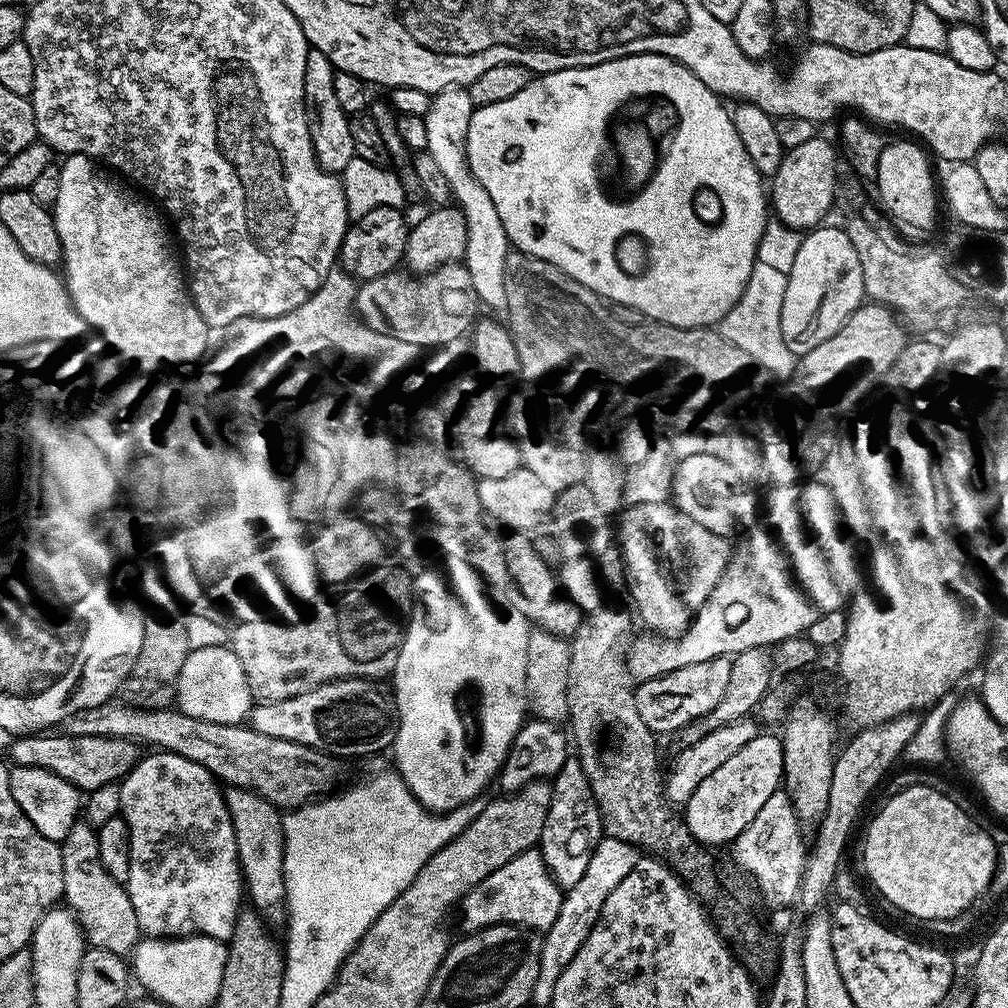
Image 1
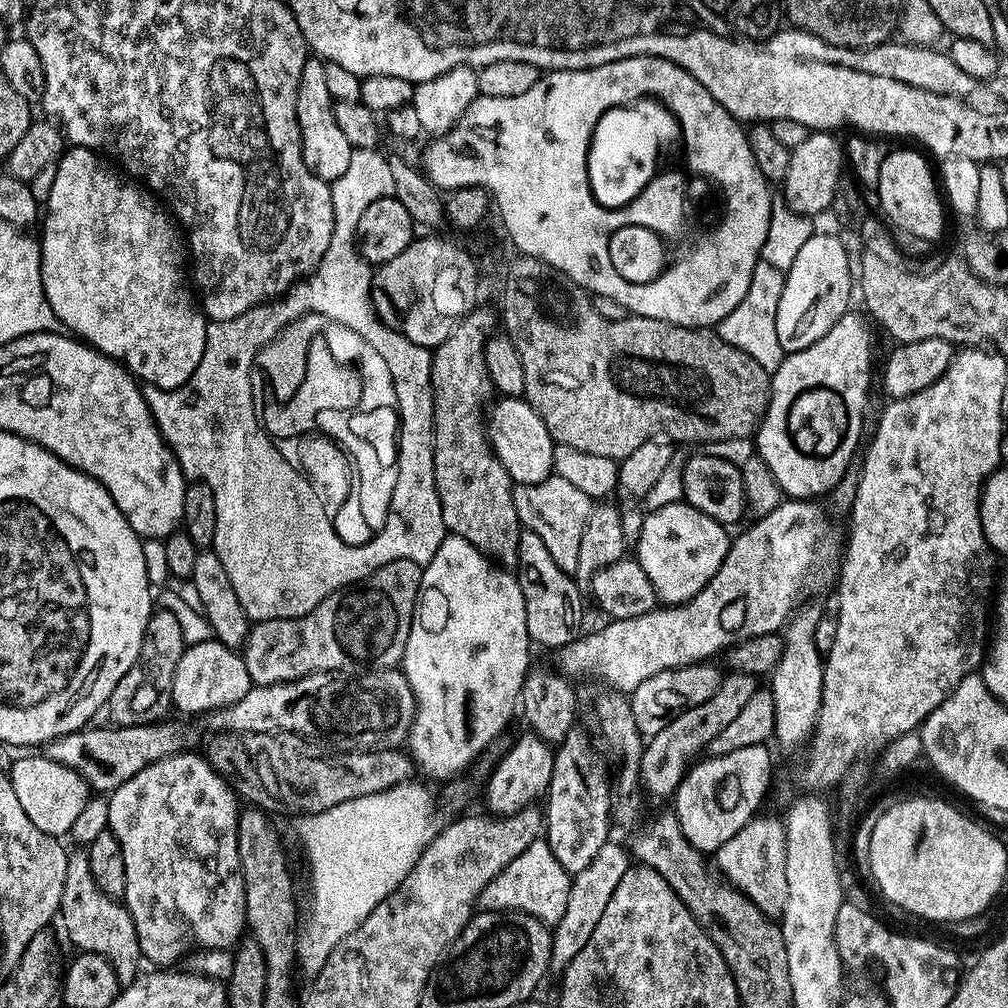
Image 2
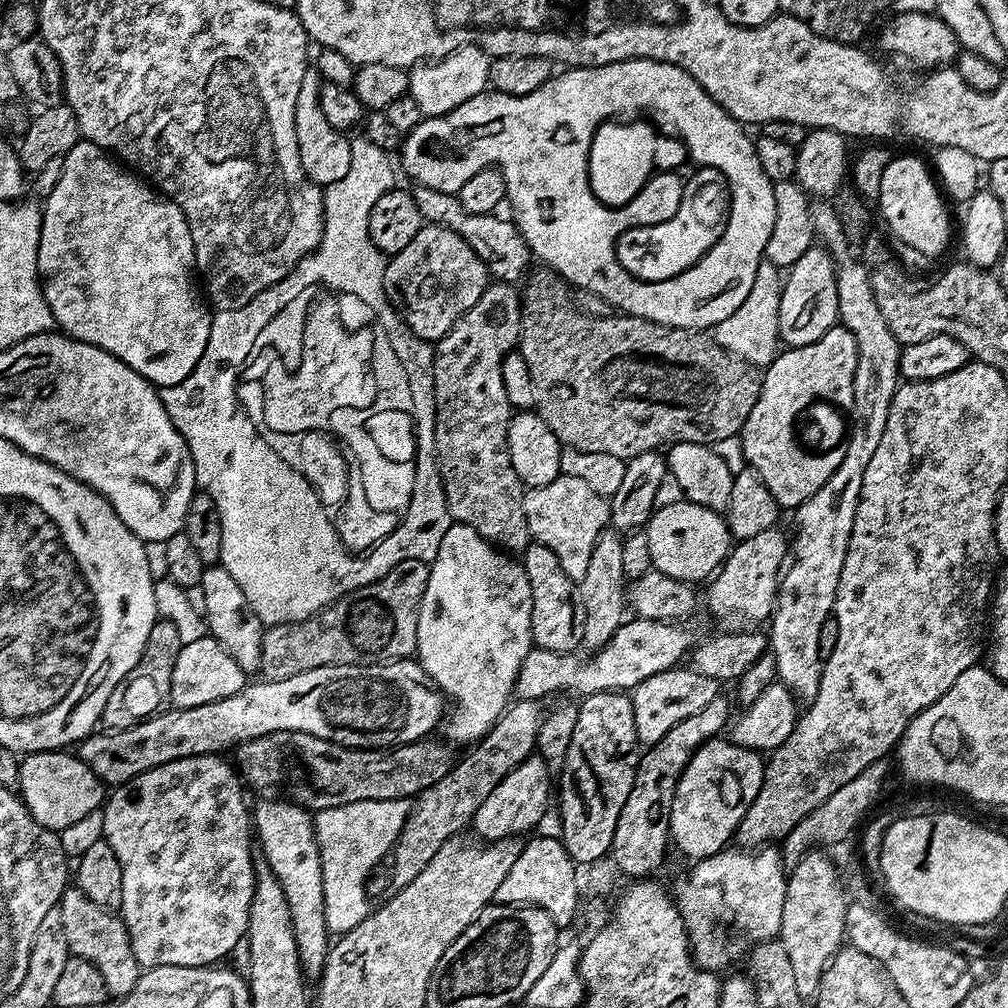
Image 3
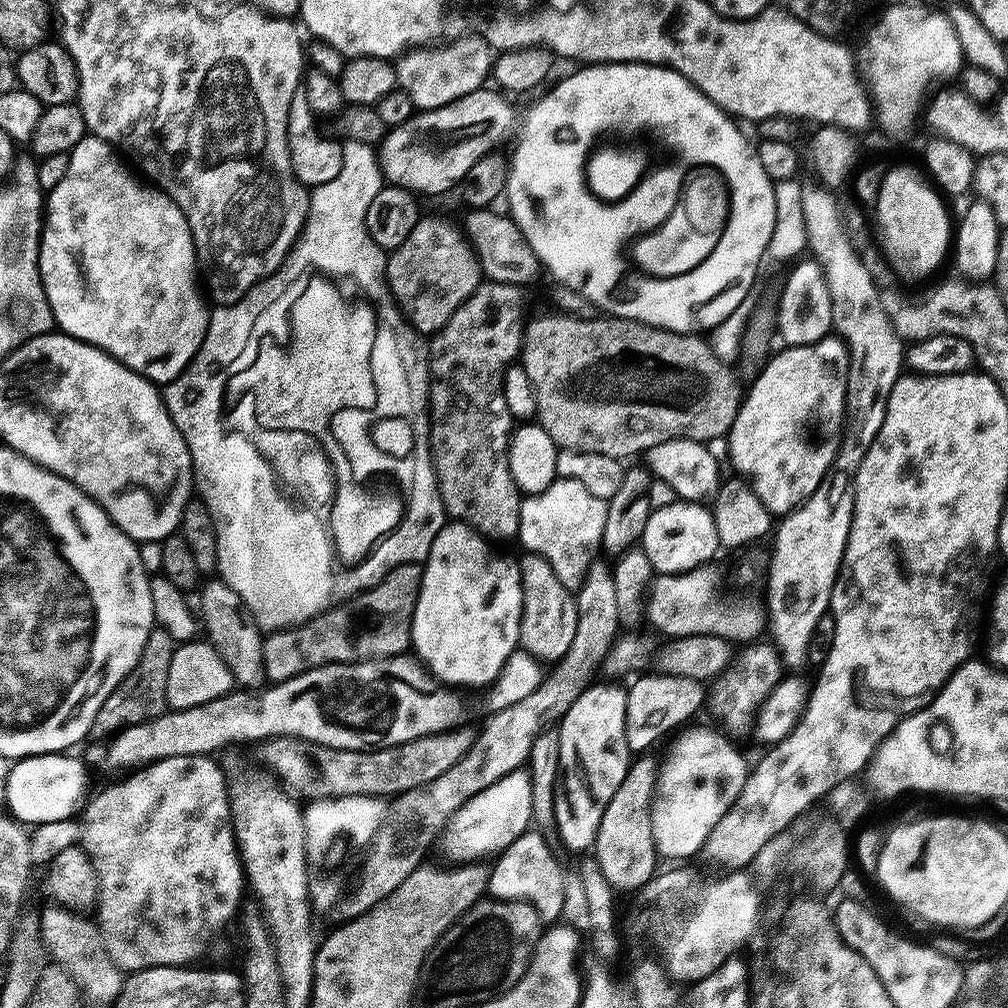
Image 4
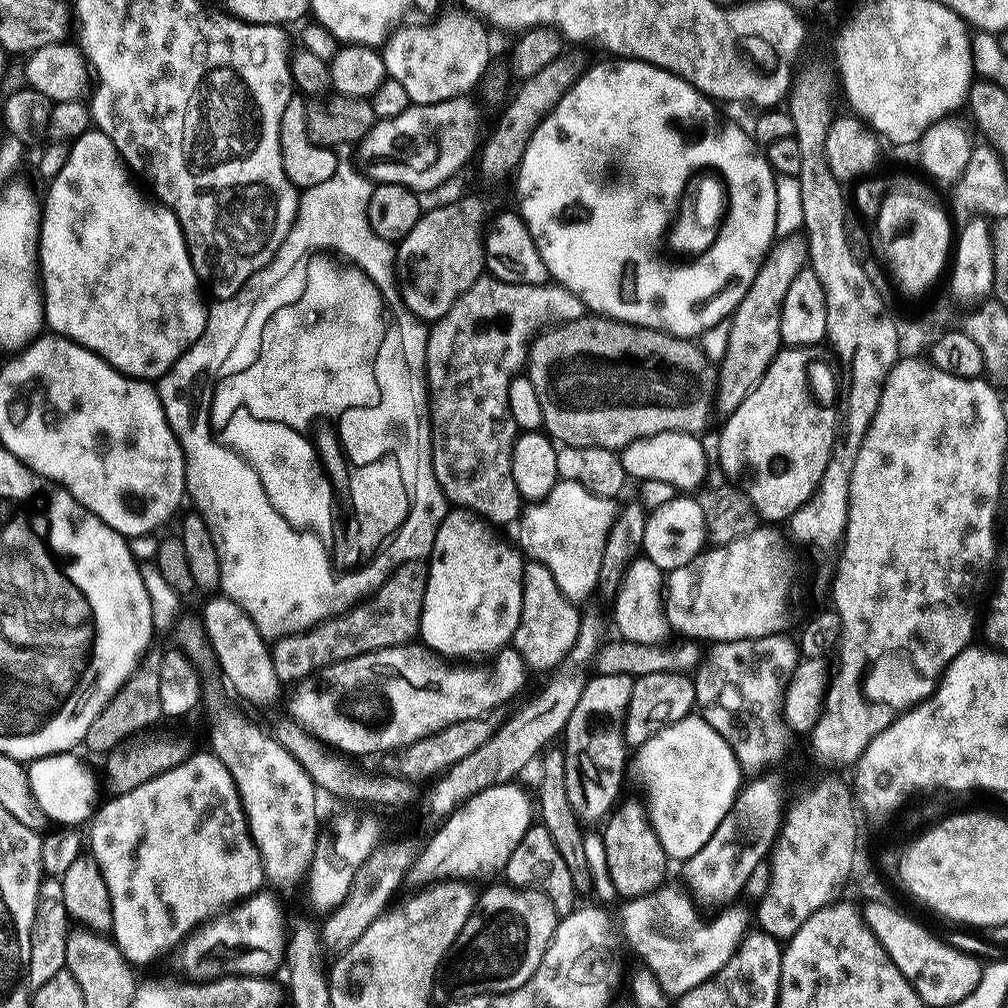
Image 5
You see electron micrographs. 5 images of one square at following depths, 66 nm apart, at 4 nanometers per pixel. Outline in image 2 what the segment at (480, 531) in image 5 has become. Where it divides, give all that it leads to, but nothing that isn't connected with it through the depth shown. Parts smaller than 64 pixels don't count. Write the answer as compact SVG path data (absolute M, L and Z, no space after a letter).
M445 535L438 554L423 565L420 598L410 626L402 671L416 700L416 716L406 741L413 765L432 780L451 781L473 767L504 732L520 699L520 687L530 671L526 602L520 581L507 567L497 566L466 538Z

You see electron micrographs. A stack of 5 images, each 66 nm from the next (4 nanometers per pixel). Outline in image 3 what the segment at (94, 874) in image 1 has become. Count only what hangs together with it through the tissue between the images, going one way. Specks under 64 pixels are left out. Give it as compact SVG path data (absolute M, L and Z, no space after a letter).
M67 887L60 896L58 905L58 916L60 912L58 931L68 943L69 953L86 958L88 963L104 976L111 995L119 998L130 994L132 985L138 982L142 969L132 953L130 938L123 920L119 915L112 913L111 916L108 910L107 907L94 903L81 888Z

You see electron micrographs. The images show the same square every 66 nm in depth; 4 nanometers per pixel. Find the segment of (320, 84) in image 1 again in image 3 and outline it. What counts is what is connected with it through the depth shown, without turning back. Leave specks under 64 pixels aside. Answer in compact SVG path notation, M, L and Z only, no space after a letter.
M309 70L304 74L304 81L298 90L298 98L296 99L296 109L294 110L294 130L296 131L296 142L298 148L298 158L302 170L308 175L309 180L317 186L327 186L338 182L338 178L342 178L342 174L346 174L346 170L350 168L350 154L352 153L352 140L347 135L338 130L334 130L334 126L330 126L330 122L326 122L326 114L322 114L322 106L320 105L320 90L318 85L321 83L321 76L315 70Z

